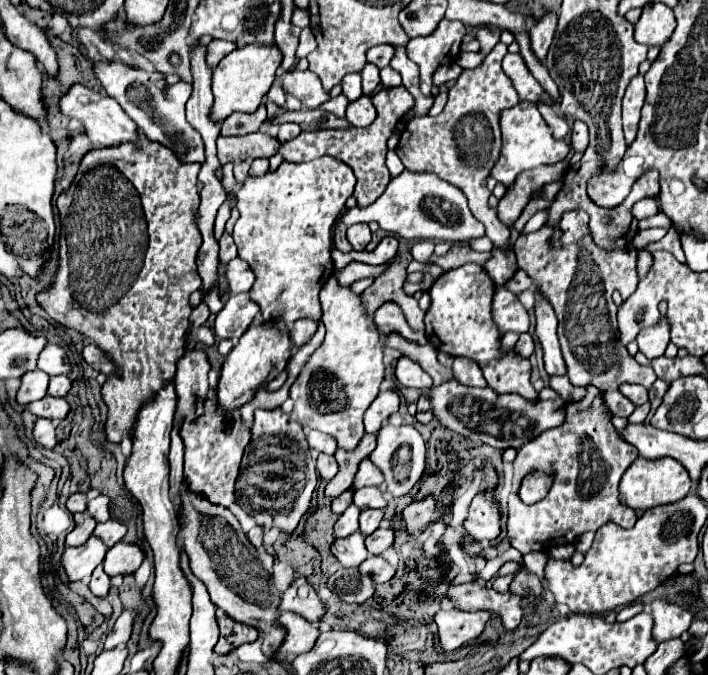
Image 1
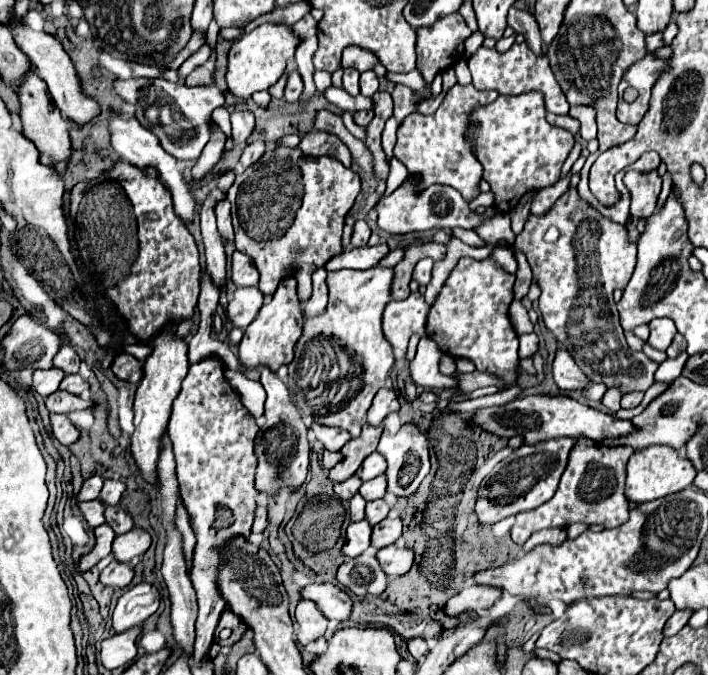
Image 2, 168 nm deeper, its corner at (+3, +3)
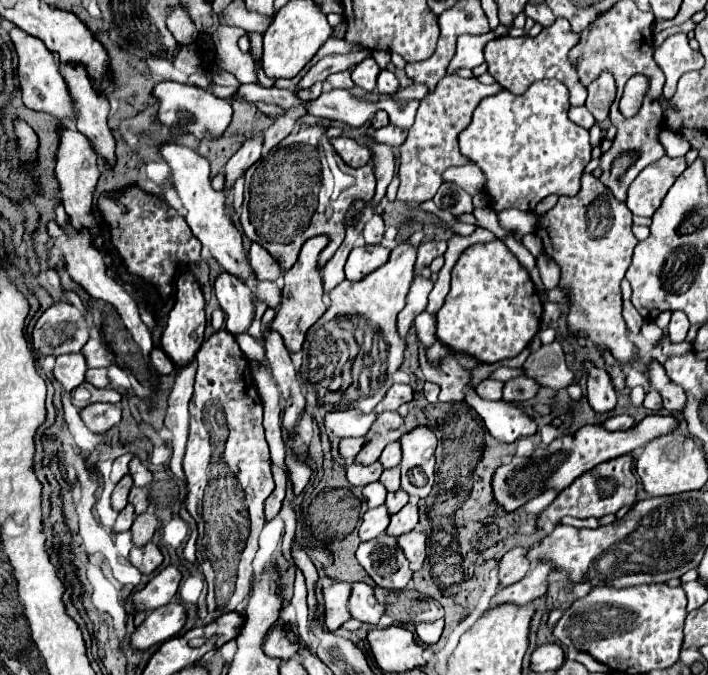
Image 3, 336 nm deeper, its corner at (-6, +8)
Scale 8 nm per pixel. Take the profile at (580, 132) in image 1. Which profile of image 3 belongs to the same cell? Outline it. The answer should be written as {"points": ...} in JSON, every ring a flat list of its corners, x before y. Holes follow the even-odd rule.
{"points":[[601,72,597,80,593,80,589,86,589,96,587,96,587,108,589,112,595,116,597,122,603,122,609,116,609,108,615,100,617,94,617,86,615,86,615,78,611,72]]}

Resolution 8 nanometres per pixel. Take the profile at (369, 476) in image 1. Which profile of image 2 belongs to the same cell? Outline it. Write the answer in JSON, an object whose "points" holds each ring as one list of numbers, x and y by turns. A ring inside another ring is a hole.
{"points":[[372,453,364,459,364,463,360,465,360,469,356,471,356,477,360,477,362,481,370,481,378,475,382,475,386,471,386,461,382,459,380,453]]}

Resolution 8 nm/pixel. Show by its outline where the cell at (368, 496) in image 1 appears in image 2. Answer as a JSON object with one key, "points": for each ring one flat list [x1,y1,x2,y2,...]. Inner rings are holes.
{"points":[[380,475,380,477,374,477,374,479,366,481,366,483,362,483,362,487,360,487,358,493,364,497,364,501,376,501,376,499,380,499,386,493,386,477]]}

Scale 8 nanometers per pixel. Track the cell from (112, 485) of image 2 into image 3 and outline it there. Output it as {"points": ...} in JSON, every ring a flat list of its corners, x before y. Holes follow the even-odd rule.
{"points":[[133,458,133,460,131,460,129,474,133,476,135,486,147,486,147,484,151,484,151,480,153,480,151,470,149,470,147,466,143,466,143,462,141,462,139,458]]}

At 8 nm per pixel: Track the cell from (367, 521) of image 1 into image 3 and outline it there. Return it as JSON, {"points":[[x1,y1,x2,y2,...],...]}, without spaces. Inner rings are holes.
{"points":[[403,490,389,492,389,494,387,494,387,500,385,500,385,506,387,506,387,510,389,510,391,514,395,514,395,512,399,512,399,510,407,504,407,500,409,500,409,494,403,492]]}

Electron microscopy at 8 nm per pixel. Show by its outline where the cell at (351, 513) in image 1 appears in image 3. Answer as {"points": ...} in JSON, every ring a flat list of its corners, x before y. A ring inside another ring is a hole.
{"points":[[371,482,371,484,367,484,363,488,363,498,365,498,369,508,381,506,385,502,385,494,387,494,387,490,385,490,385,486,381,482]]}

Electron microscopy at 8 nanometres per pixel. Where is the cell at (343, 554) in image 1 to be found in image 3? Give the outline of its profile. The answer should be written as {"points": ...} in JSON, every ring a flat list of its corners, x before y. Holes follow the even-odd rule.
{"points":[[377,506,365,512,363,516,363,524,359,530,361,540,371,540,375,536,379,536,381,532,385,532,389,526,389,512,387,506]]}

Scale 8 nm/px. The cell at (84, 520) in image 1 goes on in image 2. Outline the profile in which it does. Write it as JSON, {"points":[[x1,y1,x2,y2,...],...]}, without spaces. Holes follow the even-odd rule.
{"points":[[98,499,78,503,78,507,80,507,80,511,82,511,86,523,88,523,92,529,104,523,104,517,102,517,102,513,104,513,104,505,102,505]]}

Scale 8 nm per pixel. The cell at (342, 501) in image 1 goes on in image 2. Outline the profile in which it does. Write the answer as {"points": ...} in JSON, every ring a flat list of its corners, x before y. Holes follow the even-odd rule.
{"points":[[354,475,354,477,350,477,350,479,346,479,346,481,342,481,342,483,338,483,338,485,334,485,334,493,336,493,336,497,340,499,340,501,348,501,352,495,356,495,358,493,358,487,362,485,362,481]]}

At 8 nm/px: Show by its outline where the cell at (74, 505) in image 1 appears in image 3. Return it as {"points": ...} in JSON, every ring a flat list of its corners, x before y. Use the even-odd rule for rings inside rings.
{"points":[[125,452,123,456,119,456,115,462,113,462,113,472,111,472,111,482,117,484,127,472,129,472,129,462,133,460,133,452]]}

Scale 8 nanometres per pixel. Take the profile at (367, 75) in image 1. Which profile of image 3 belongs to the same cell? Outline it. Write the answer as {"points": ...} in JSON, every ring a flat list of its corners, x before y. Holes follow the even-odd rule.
{"points":[[381,70,379,80,377,80,377,90,379,90,379,94,383,94,383,96,391,96,391,94,395,94,395,92,399,90,399,80,395,78,393,72]]}

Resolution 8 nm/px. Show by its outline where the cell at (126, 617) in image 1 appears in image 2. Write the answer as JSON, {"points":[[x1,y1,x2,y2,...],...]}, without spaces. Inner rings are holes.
{"points":[[138,583,136,587,128,589,120,599,114,609,112,617,112,627,116,633,122,633,130,627,136,627,144,623,160,603,160,593,154,585,150,583]]}

